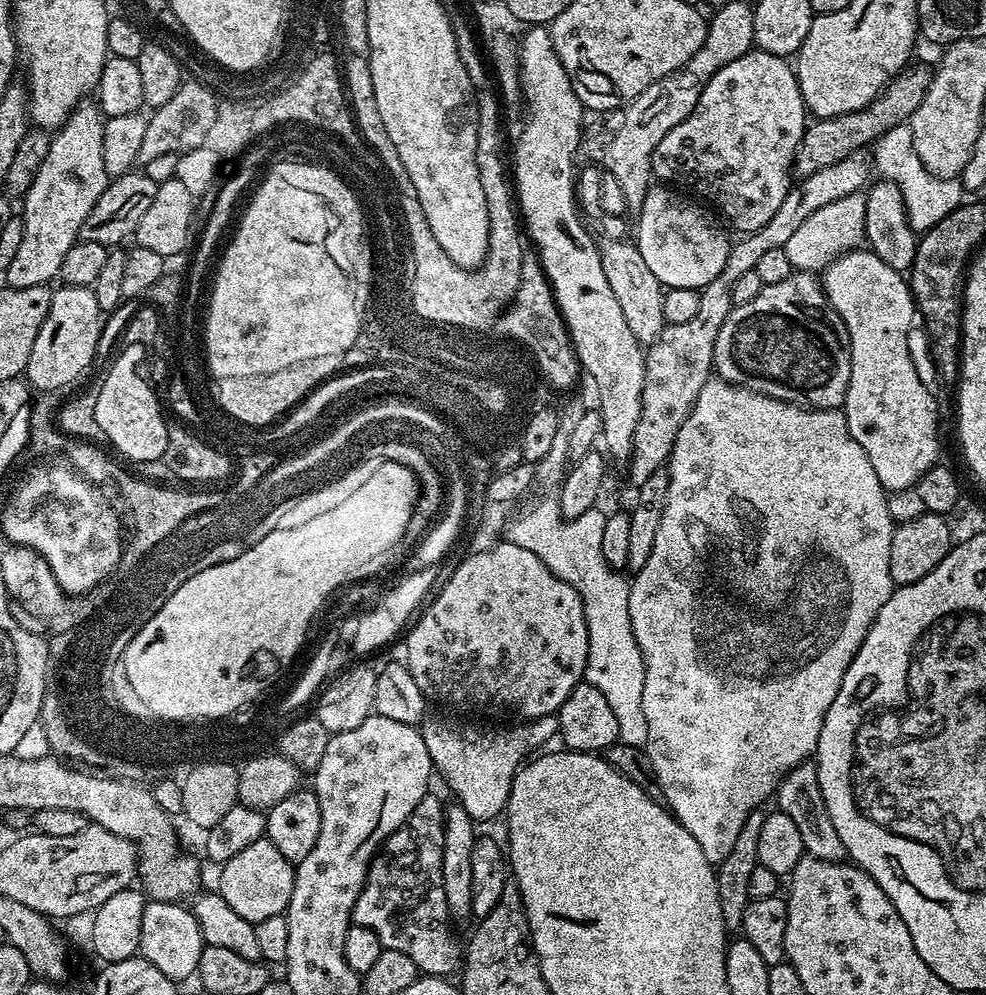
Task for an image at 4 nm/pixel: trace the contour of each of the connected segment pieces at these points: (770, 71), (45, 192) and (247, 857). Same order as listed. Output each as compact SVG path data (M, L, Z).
M747 52L713 74L698 98L698 106L685 120L678 122L662 142L658 142L658 150L654 150L652 159L653 177L680 190L702 183L704 178L712 178L714 192L724 198L724 212L737 228L737 233L757 232L774 218L778 206L782 206L782 198L786 198L792 160L806 127L804 116L804 99L793 65L785 57L769 52Z
M81 103L68 121L49 139L48 153L38 166L38 174L28 193L22 197L22 243L14 254L14 262L3 269L7 287L25 288L55 281L60 275L62 258L74 246L80 235L82 222L94 210L102 190L108 188L109 175L102 158L104 113L95 103Z
M267 838L246 846L242 854L234 854L234 858L223 864L219 872L218 892L235 913L248 919L252 925L262 922L262 918L274 918L287 913L296 870L293 861L287 860L278 846L274 846Z

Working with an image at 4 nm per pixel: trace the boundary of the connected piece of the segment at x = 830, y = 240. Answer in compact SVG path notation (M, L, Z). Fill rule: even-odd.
M860 194L838 198L836 202L822 206L822 210L814 210L814 214L810 214L810 218L798 226L790 242L784 244L784 253L786 258L790 258L790 266L797 272L816 274L827 268L837 256L859 249L865 243L865 214L864 196Z

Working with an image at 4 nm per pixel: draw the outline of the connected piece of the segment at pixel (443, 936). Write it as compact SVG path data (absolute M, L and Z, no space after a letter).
M429 794L414 806L410 818L394 834L384 841L377 857L368 869L368 881L358 894L358 902L352 911L352 922L378 934L381 949L402 950L416 963L425 976L451 977L462 968L462 940L452 933L453 921L446 906L446 890L442 890L442 846L444 845L445 801Z

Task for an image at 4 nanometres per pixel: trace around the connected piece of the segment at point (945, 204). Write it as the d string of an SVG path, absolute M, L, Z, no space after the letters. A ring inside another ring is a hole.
M907 123L894 126L894 130L886 130L886 134L875 141L870 155L874 168L885 180L892 180L902 190L904 209L908 215L910 226L917 234L923 234L933 228L946 214L965 203L964 185L959 179L938 178L922 166L922 158L914 151L914 138L910 134Z

